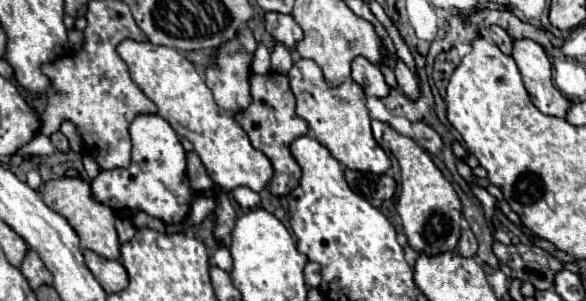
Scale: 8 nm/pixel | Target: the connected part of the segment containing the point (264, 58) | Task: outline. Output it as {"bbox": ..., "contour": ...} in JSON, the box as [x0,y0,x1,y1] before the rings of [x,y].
{"bbox":[251,43,271,75],"contour":[[[258,43],[257,49],[253,54],[251,70],[254,74],[264,75],[271,70],[270,52],[262,43]]]}

